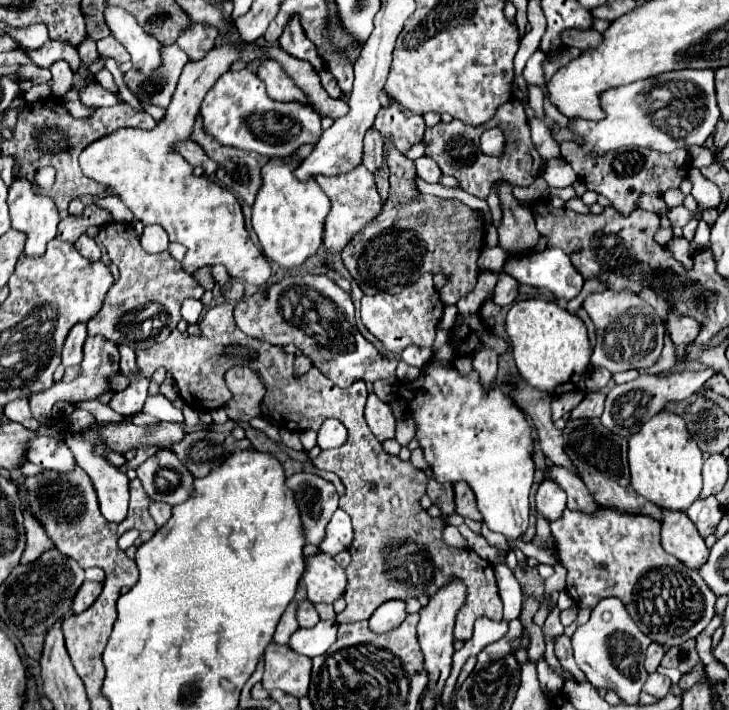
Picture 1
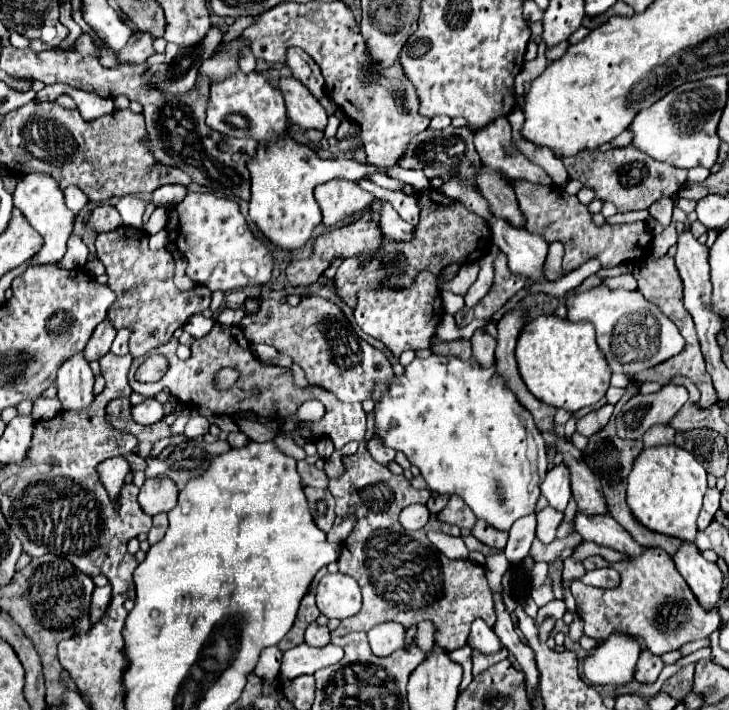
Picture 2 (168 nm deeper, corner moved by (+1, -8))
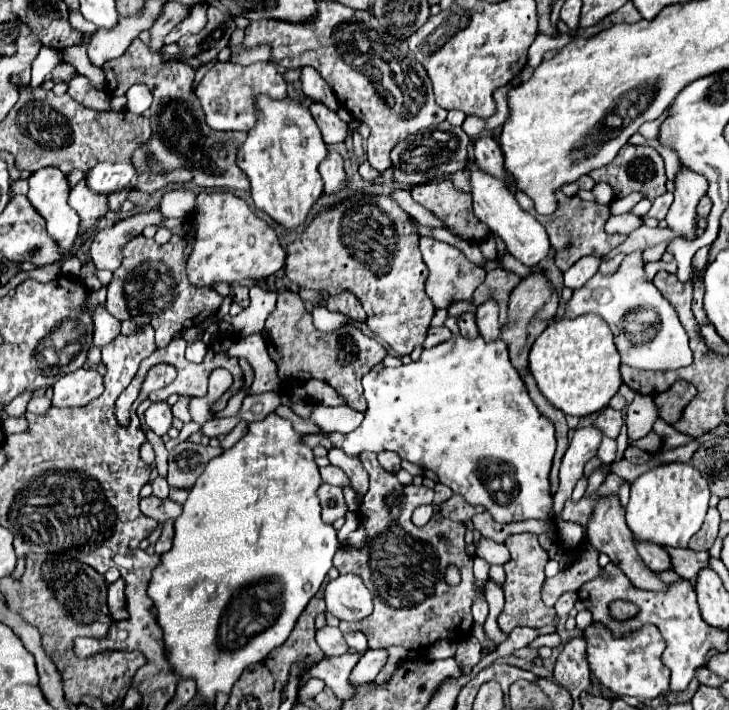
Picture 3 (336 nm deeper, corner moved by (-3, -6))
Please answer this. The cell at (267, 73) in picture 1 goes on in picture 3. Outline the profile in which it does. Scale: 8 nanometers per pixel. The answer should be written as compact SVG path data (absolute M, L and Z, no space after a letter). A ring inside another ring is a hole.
M318 102L310 104L310 112L312 112L312 116L314 116L326 144L340 144L340 142L346 140L348 124L342 122L336 112L328 110L326 106L322 106Z

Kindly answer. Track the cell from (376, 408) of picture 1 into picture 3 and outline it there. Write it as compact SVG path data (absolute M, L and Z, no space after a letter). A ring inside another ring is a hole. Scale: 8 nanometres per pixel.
M380 452L378 454L378 460L380 460L382 468L388 470L388 472L394 472L396 474L400 470L400 456L394 454L394 452Z

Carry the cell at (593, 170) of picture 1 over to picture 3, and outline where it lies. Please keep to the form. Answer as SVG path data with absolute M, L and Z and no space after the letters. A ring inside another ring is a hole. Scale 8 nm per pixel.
M626 144L622 146L622 150L618 152L618 158L614 158L614 162L610 162L604 168L598 168L594 172L590 172L590 176L596 182L606 182L614 188L614 198L622 198L628 196L630 192L646 192L648 200L654 200L658 196L662 196L666 192L666 174L664 174L664 160L662 156L650 148L650 146L634 146L634 144Z

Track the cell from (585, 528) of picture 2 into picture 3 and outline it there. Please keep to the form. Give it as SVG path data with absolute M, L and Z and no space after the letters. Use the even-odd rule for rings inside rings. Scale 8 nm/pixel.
M640 542L636 544L638 554L642 556L644 564L654 570L654 572L664 572L664 570L672 570L670 566L670 554L662 548L662 546L654 546L648 542Z

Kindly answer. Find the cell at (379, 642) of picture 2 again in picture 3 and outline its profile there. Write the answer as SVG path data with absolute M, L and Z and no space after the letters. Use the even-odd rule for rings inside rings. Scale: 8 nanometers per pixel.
M368 650L362 654L362 658L358 660L358 664L354 666L352 674L350 674L350 684L352 686L360 686L360 684L368 684L374 682L380 668L386 664L386 650Z

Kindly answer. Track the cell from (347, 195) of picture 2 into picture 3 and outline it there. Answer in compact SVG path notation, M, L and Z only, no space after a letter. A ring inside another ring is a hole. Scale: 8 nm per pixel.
M334 150L328 152L328 156L324 158L324 162L320 166L320 174L322 174L322 180L324 180L324 192L336 194L344 186L344 180L346 180L342 156Z

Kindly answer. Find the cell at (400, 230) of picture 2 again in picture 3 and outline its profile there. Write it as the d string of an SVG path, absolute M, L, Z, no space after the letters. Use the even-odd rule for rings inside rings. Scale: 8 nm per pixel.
M420 238L420 252L428 266L428 280L426 280L426 294L434 302L436 308L450 308L452 304L466 300L472 302L474 290L484 282L486 270L472 264L456 246L450 246L446 242L434 240L434 238Z

